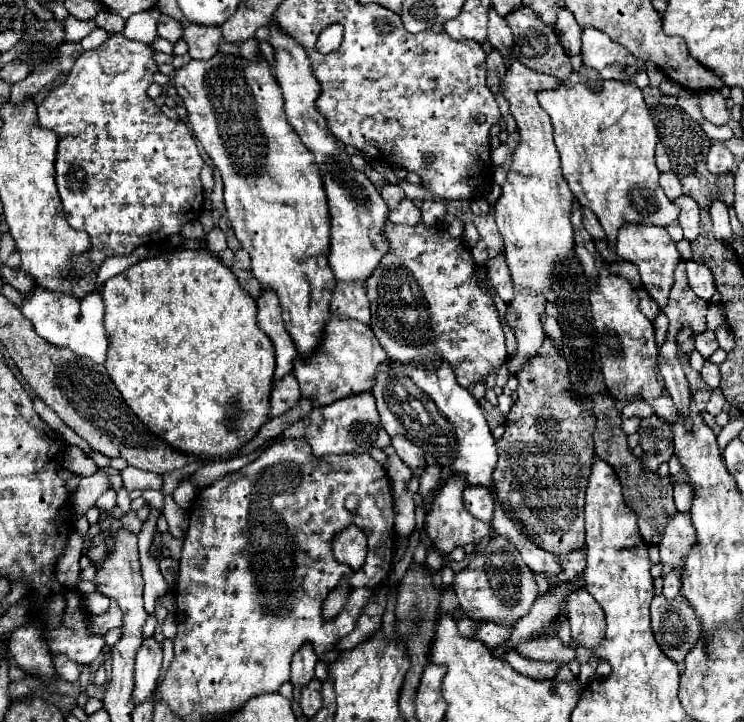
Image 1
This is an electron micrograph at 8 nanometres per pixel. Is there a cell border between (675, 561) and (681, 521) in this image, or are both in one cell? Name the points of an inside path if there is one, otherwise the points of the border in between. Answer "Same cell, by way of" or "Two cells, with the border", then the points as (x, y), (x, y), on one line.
Same cell, by way of (675, 539)

